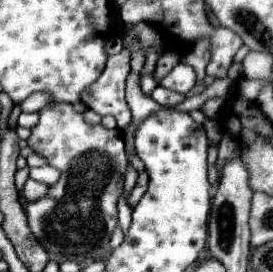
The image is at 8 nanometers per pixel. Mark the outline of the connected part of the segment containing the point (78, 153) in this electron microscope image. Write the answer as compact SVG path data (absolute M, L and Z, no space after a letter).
M51 104L45 106L45 110L39 112L37 126L31 128L31 136L27 140L29 148L33 148L39 156L47 160L49 166L55 166L61 176L59 180L49 186L49 192L41 200L27 200L25 196L19 198L31 234L41 242L41 246L49 254L63 254L63 256L81 256L87 254L99 246L107 246L109 238L117 226L117 200L123 194L123 180L127 170L127 156L125 156L125 144L123 144L123 132L119 130L107 130L101 124L87 124L83 120L83 114L75 112L71 104Z

